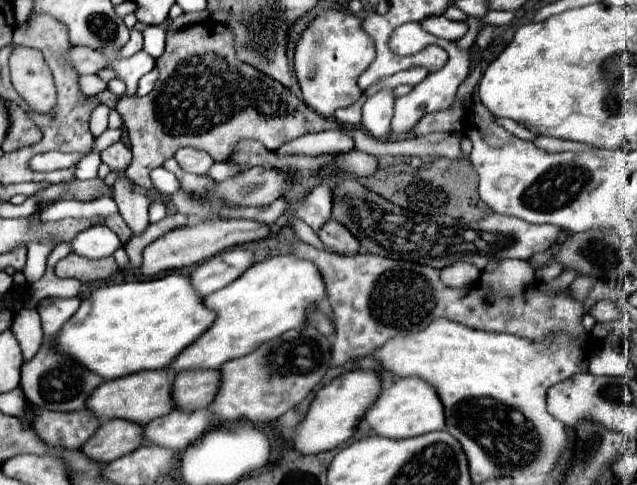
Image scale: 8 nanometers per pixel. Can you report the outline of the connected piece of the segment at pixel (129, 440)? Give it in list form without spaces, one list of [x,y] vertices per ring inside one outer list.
[[[103,422],[97,432],[81,446],[81,452],[101,464],[117,460],[143,444],[143,428],[131,422]]]

